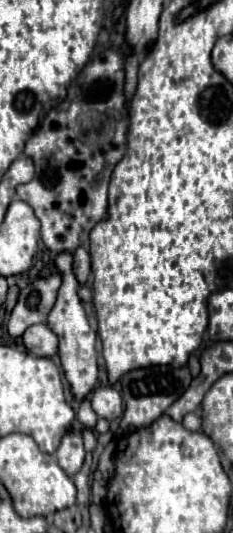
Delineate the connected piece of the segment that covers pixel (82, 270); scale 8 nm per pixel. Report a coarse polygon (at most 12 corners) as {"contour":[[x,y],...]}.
{"contour":[[73,253],[73,273],[83,285],[91,271],[89,253]]}

